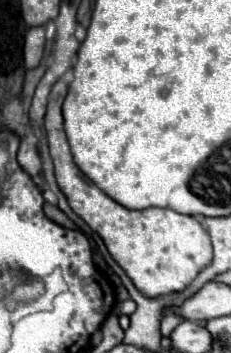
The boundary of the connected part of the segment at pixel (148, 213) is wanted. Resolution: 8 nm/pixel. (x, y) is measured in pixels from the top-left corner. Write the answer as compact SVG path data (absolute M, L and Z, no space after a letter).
M58 80L52 86L48 98L48 110L44 118L46 138L50 146L50 156L56 168L56 182L64 196L68 198L70 208L104 240L112 258L124 268L130 280L138 290L146 296L162 296L168 292L184 290L198 274L198 270L210 264L210 236L198 222L198 218L174 212L170 208L144 208L144 210L128 210L106 196L96 184L86 180L80 168L72 160L72 152L64 132L62 104L68 94L68 86Z

